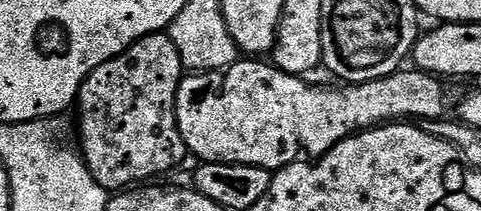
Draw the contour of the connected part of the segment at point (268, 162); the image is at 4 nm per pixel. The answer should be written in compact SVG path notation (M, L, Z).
M241 58L230 68L224 68L218 72L195 72L186 75L182 79L177 91L177 125L179 126L179 134L183 138L186 149L190 153L194 152L198 156L196 158L198 161L206 164L249 164L253 168L280 170L286 168L289 164L298 163L302 158L320 158L325 153L330 152L340 140L344 140L345 137L354 135L362 130L384 126L390 122L420 122L423 120L437 122L444 117L441 116L445 112L445 92L441 89L442 81L431 72L420 70L405 72L406 70L398 70L387 74L383 78L375 78L371 82L363 82L362 84L346 83L344 86L337 86L341 88L320 88L317 84L308 84L310 82L308 79L292 76L283 70L279 70L272 63L261 63L265 62L257 58Z

